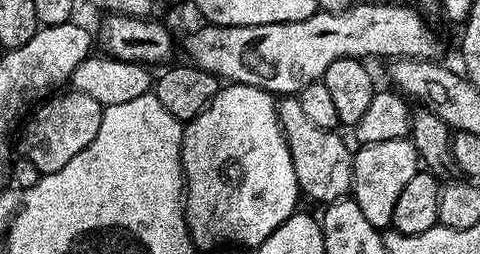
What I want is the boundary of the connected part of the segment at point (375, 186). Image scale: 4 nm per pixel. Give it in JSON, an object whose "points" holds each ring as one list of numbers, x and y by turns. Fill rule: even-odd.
{"points":[[411,137,402,140,382,140,378,144,363,144,352,156,352,188,351,197,356,199,358,208,370,224,381,232,392,225,394,208,398,204,398,196,406,184,421,169,420,153,416,151]]}

